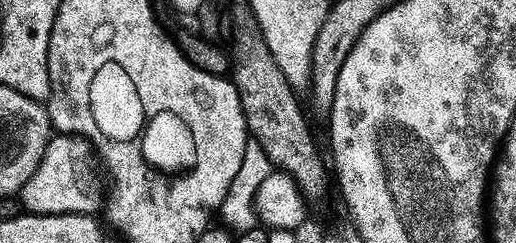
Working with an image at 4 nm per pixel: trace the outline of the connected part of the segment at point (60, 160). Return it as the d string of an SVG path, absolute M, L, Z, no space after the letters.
M52 135L36 172L25 182L21 191L23 204L27 207L24 209L31 214L48 216L57 216L60 212L98 213L105 200L105 188L99 185L98 171L97 156L87 141L79 136Z

